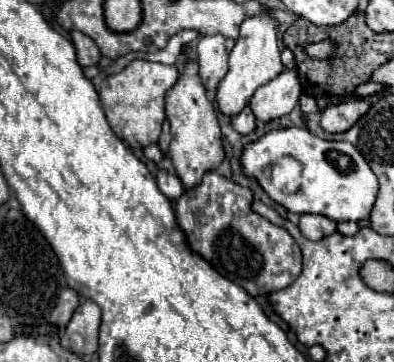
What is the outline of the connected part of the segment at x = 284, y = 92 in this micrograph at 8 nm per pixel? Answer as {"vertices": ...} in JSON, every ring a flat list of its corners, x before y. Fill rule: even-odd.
{"vertices":[[283,70,277,78,257,88,249,106,257,120,269,122,289,114,301,96,301,84,295,70]]}

